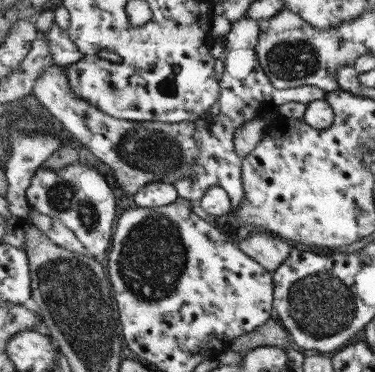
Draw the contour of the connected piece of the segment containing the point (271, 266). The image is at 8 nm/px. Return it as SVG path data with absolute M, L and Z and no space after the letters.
M262 231L250 233L246 239L239 243L239 247L272 273L284 264L284 261L287 260L286 255L290 251L290 247L284 243L284 239L271 233L266 235Z

